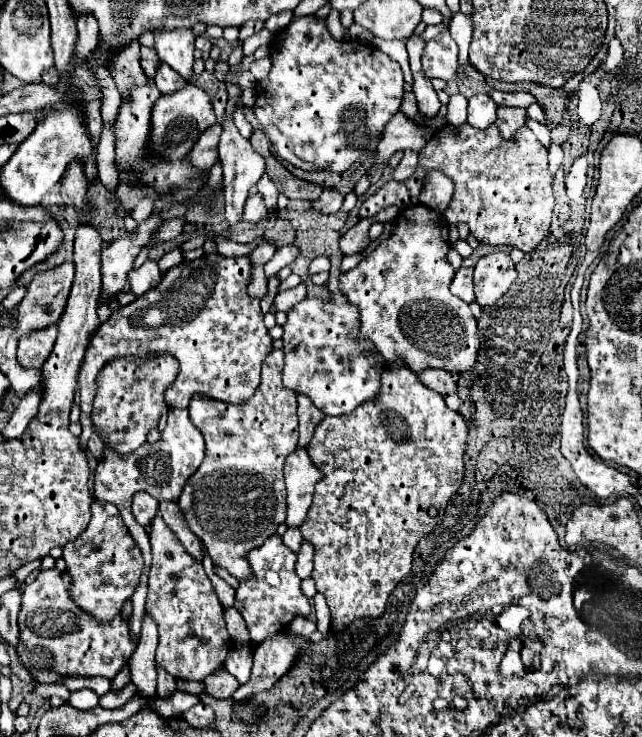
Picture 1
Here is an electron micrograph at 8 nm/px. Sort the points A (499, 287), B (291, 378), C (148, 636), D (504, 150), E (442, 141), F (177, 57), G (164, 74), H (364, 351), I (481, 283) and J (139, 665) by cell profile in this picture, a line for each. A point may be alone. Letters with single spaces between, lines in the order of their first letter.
A I
B H
C J
D E
F
G

